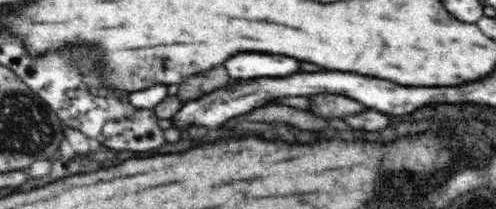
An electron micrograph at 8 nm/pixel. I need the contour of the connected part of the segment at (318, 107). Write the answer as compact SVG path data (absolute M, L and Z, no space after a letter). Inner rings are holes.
M318 93L310 96L310 112L316 116L336 116L336 118L344 118L350 114L358 114L364 112L366 108L346 96L338 96L338 94Z

